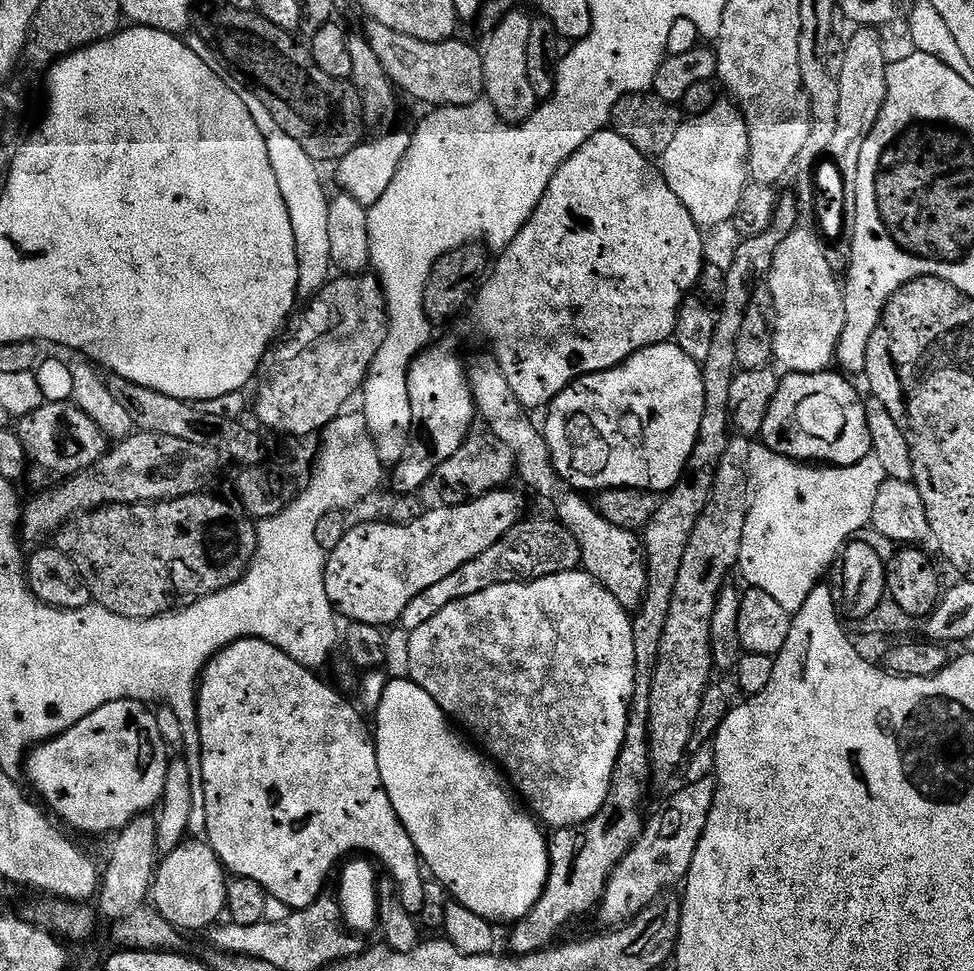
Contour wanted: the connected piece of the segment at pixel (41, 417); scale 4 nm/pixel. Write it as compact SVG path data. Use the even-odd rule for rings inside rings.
M45 402L38 410L19 417L18 424L20 424L20 428L18 427L20 441L24 443L30 457L30 476L36 480L59 482L67 480L70 476L77 476L82 470L94 466L94 462L101 460L110 447L110 440L104 429L99 428L94 418L90 418L74 402L63 404Z

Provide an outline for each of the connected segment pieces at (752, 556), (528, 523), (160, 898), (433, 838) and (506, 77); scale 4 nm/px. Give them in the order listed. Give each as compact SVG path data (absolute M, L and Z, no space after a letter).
M753 446L750 450L748 471L754 481L754 491L750 496L746 530L742 534L738 572L744 575L745 585L770 594L774 602L782 605L782 610L794 614L802 610L802 602L812 596L812 591L823 581L820 579L827 572L829 575L845 544L871 525L874 498L878 498L886 473L874 454L854 466L833 468L791 460L763 446Z
M555 518L528 519L521 519L520 523L515 524L502 539L494 542L490 550L482 550L478 558L458 566L458 570L454 570L454 574L450 574L447 578L442 578L442 582L426 586L426 590L422 590L422 594L418 594L418 598L414 598L410 606L406 606L406 610L400 615L399 623L405 624L405 629L408 630L422 626L430 622L434 614L446 610L450 602L470 598L470 594L490 590L490 586L519 584L529 580L541 580L547 576L575 573L581 567L580 546L576 536L570 530L566 530Z
M200 838L185 839L159 861L152 883L151 907L185 933L211 929L221 919L219 916L225 915L228 907L229 879L223 862L208 843Z
M411 678L403 679L389 679L386 690L382 694L382 702L374 710L374 716L376 716L374 739L376 742L376 753L378 754L378 770L382 774L382 782L384 783L386 794L390 794L390 802L394 806L394 810L398 814L402 826L406 826L406 830L410 834L414 846L420 851L420 859L426 865L427 871L431 875L433 872L456 895L453 896L455 903L466 906L470 910L474 910L474 914L478 914L482 918L493 922L499 922L499 920L515 922L520 920L523 916L528 915L528 912L542 898L544 887L548 881L548 842L545 833L540 833L541 825L517 803L513 793L511 791L508 793L504 789L504 780L506 781L505 773L479 747L473 746L467 739L464 741L455 732L457 729L454 727L453 721L441 710L438 702L434 702L434 698L430 698L430 694L426 694L426 690L422 690L422 686L418 686Z
M512 12L501 15L498 23L491 29L488 36L488 45L483 45L484 57L484 91L488 103L494 106L494 110L503 120L509 124L523 124L525 120L534 115L538 107L538 101L534 94L534 86L530 84L530 70L528 69L528 51L530 50L530 30L533 17L524 12Z

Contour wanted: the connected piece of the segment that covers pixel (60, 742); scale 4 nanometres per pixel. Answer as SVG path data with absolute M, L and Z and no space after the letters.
M115 700L61 736L37 744L26 757L28 780L69 824L92 836L115 834L131 820L151 813L166 786L170 748L158 730L156 713L147 703Z

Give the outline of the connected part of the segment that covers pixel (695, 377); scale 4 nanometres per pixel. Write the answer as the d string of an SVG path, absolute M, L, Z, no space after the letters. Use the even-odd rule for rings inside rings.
M665 342L638 350L631 358L605 372L591 372L588 376L579 376L570 387L559 392L553 398L551 404L547 405L548 421L543 421L542 427L558 474L563 480L567 480L577 492L581 494L599 494L611 488L640 488L644 492L666 494L688 470L690 454L697 442L700 441L700 427L702 426L705 402L704 373L701 365L697 364L694 358L690 358L690 354L686 354L686 350L679 348L676 343Z

